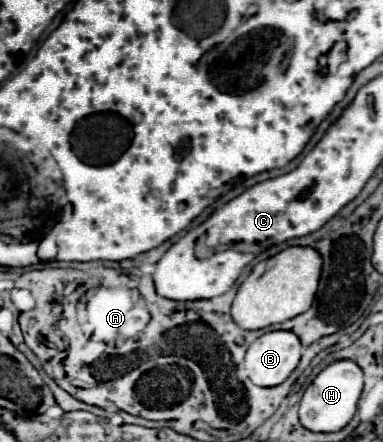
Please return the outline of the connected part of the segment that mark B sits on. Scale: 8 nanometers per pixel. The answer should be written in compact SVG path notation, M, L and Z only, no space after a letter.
M273 330L257 338L245 354L245 370L257 386L281 384L299 364L301 342L287 330Z

